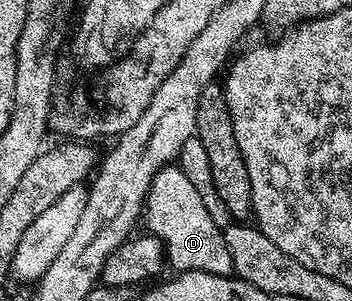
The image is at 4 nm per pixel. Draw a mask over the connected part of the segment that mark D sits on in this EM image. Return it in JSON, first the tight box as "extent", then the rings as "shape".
{"extent":[143,166,234,276],"shape":[[[164,166],[155,176],[149,195],[145,198],[143,226],[165,247],[165,257],[168,265],[174,266],[174,271],[202,270],[226,276],[234,273],[231,252],[224,242],[222,227],[211,220],[211,212],[207,212],[203,196],[199,196],[199,191],[191,185],[191,180],[183,176],[180,166]]]}

